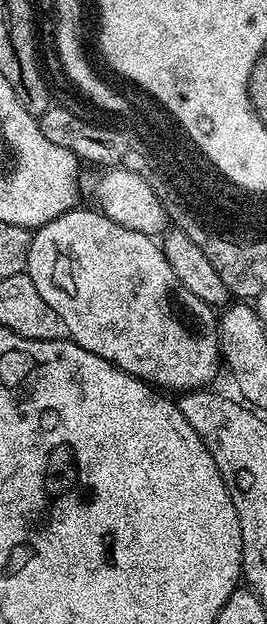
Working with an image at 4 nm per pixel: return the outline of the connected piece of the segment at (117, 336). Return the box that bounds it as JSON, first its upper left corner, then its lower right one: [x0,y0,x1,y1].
[27,208,223,392]

